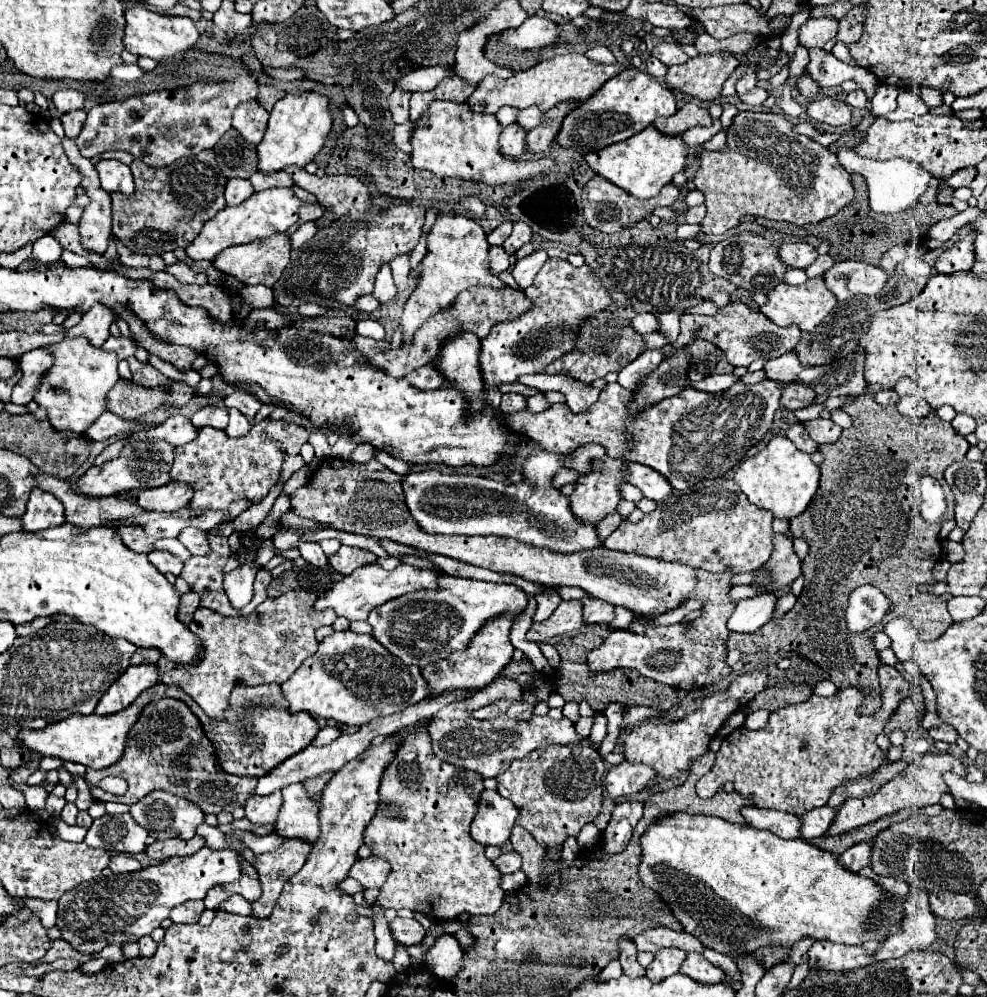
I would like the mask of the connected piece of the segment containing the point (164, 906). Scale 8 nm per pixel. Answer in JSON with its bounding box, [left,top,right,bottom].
[56,835,246,955]

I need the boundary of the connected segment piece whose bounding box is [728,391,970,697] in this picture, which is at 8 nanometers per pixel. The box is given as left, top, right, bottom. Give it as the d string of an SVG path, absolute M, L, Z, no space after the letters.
M870 391L852 397L842 411L852 417L852 427L844 429L840 439L832 445L820 445L818 451L824 455L820 465L820 487L808 511L794 517L790 521L790 535L802 537L810 545L808 557L802 561L802 573L806 577L806 585L796 605L780 619L768 621L756 633L730 633L728 649L736 647L744 655L768 651L768 653L800 653L802 657L818 663L826 675L834 681L838 689L856 687L866 697L876 691L876 669L880 665L880 657L872 645L872 633L882 629L884 623L864 631L852 633L846 627L844 607L848 605L848 595L860 585L874 585L892 601L892 609L888 615L896 615L896 603L910 603L914 595L918 595L918 571L924 559L934 559L934 555L942 555L942 543L938 541L940 523L926 523L918 509L918 483L922 475L934 475L940 483L944 483L942 473L954 461L964 459L968 451L968 441L962 435L956 435L948 421L942 421L936 411L926 415L924 419L910 419L898 413L894 405L880 405L870 395Z

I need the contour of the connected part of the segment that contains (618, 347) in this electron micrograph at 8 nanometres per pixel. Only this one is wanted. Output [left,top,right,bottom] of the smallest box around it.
[546,311,644,383]

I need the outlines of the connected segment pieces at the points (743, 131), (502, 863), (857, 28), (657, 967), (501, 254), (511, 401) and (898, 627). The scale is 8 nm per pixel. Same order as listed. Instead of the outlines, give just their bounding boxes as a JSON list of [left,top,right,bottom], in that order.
[[694,111,854,235],[494,851,522,873],[836,9,864,47],[646,947,686,981],[490,247,510,275],[500,393,524,413],[884,617,918,663]]

